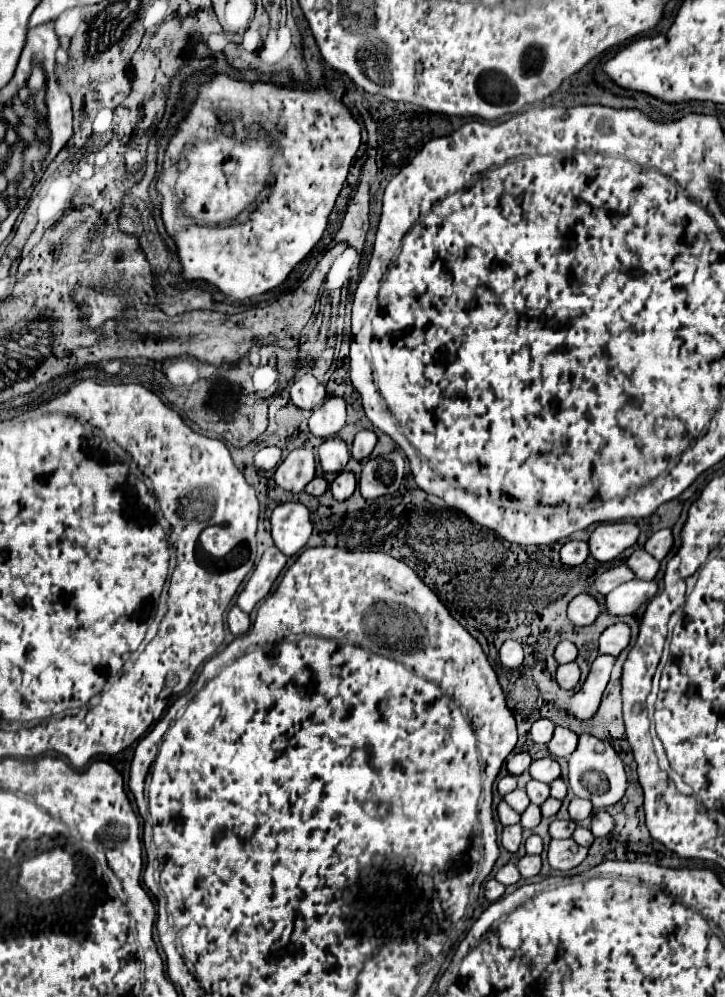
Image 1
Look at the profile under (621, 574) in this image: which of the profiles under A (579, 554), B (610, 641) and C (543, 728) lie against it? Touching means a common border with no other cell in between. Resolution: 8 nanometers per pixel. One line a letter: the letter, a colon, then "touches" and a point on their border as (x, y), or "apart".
A: apart
B: apart
C: apart

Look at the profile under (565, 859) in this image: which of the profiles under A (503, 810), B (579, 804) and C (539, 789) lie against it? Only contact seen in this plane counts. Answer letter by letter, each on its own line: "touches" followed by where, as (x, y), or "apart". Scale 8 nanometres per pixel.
A: apart
B: apart
C: apart

